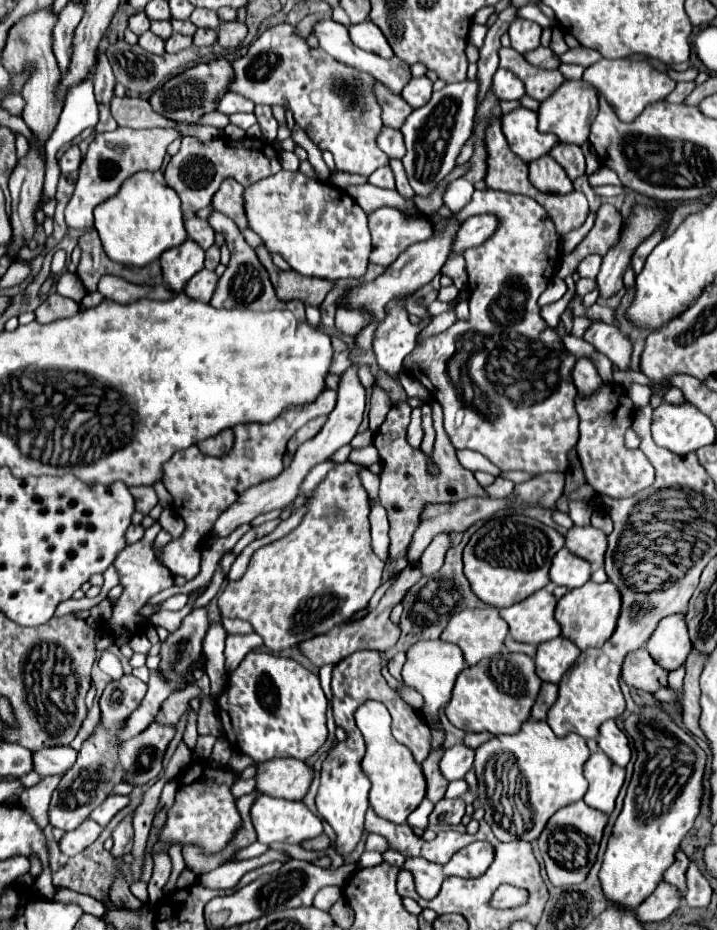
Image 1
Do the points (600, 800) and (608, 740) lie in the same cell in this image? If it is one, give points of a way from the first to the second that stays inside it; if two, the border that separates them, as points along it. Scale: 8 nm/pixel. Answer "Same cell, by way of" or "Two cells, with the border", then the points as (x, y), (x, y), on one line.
Two cells, with the border (600, 751), (603, 751), (617, 766), (625, 767)

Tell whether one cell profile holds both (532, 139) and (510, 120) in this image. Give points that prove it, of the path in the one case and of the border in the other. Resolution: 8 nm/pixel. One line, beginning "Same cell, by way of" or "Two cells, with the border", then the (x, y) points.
Same cell, by way of (514, 128)

